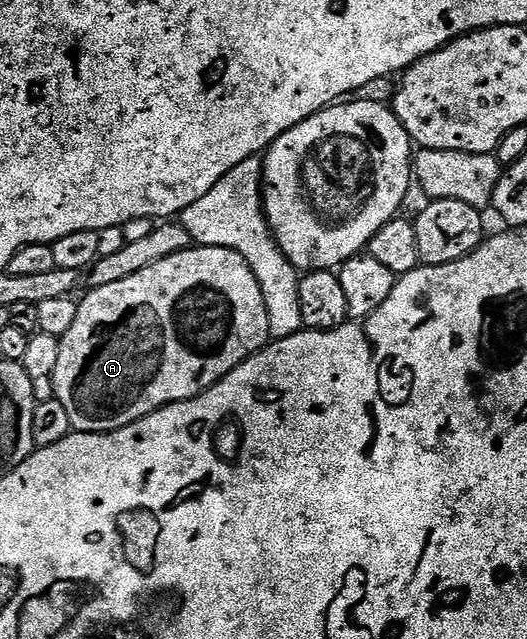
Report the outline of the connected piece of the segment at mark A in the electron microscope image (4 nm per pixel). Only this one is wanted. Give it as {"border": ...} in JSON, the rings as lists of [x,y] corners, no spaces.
{"border":[[[193,245],[189,250],[168,256],[164,260],[154,262],[148,268],[144,268],[135,274],[121,276],[115,282],[106,282],[98,286],[86,299],[78,302],[76,324],[68,328],[68,332],[62,335],[60,341],[60,360],[56,364],[54,373],[54,397],[64,408],[68,408],[71,427],[80,434],[110,434],[113,430],[119,430],[125,426],[131,426],[133,422],[139,422],[144,416],[170,406],[173,402],[183,402],[211,390],[213,386],[224,376],[232,373],[240,363],[257,354],[271,341],[270,317],[264,300],[262,286],[254,275],[254,269],[234,250],[220,248],[219,246]]]}

